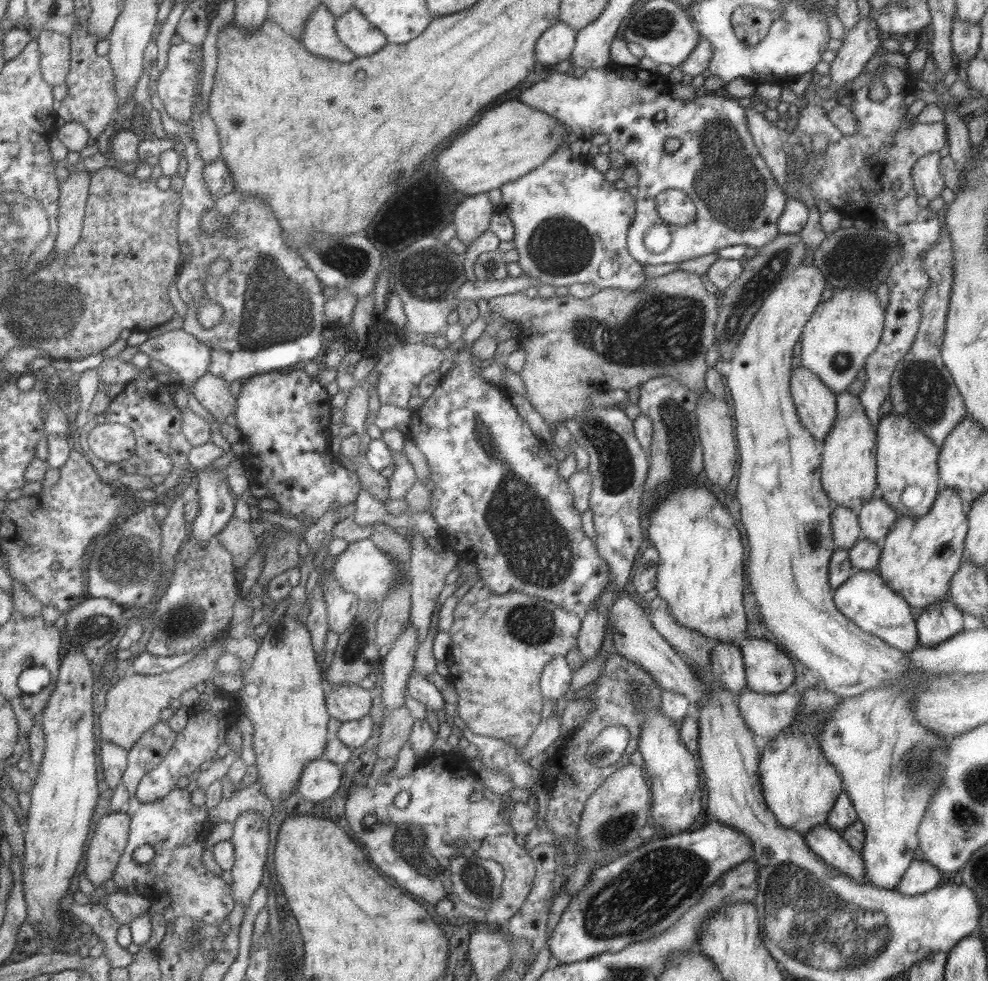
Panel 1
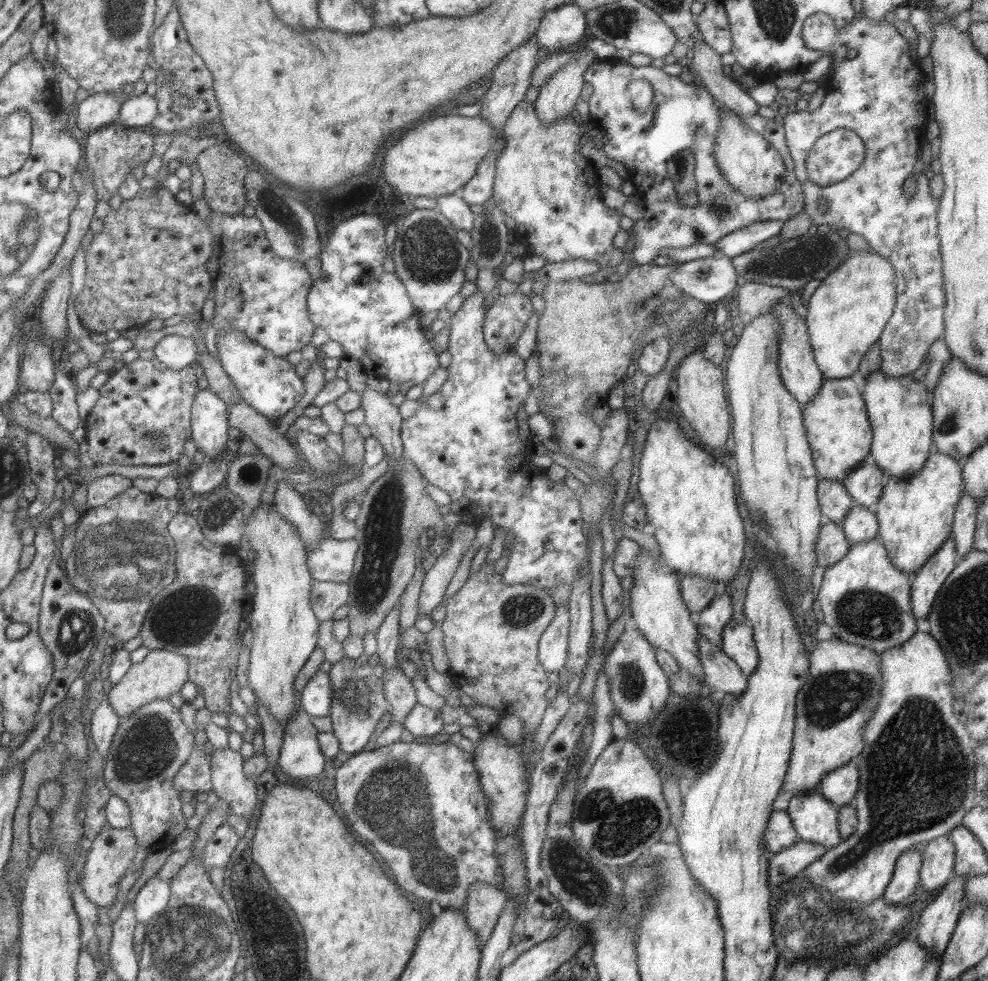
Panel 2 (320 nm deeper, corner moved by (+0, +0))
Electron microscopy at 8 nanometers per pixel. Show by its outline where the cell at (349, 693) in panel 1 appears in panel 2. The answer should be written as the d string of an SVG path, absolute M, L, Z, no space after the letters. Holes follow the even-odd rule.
M317 669L298 694L299 708L311 718L328 716L331 708L335 707L332 698L329 675Z

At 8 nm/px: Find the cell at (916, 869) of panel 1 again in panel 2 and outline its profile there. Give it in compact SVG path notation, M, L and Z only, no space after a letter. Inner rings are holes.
M910 848L903 851L897 857L894 864L893 872L891 873L891 878L889 882L886 883L885 888L882 892L882 900L887 903L895 904L895 902L907 901L907 898L912 899L917 893L917 886L915 884L919 882L919 869L921 866L921 855L915 848Z

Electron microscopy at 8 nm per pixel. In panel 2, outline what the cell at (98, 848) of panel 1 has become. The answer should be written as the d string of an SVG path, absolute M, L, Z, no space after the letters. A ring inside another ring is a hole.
M107 823L92 841L81 870L80 888L89 902L97 905L99 910L107 910L118 900L119 882L129 872L137 846L138 842L134 838L134 831L130 827L109 827Z

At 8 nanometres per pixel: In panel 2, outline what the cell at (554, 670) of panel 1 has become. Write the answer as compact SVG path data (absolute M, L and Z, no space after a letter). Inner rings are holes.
M561 605L554 610L554 617L551 622L543 629L538 638L538 655L539 662L547 672L558 672L566 664L566 656L568 653L568 628L570 616L568 605Z

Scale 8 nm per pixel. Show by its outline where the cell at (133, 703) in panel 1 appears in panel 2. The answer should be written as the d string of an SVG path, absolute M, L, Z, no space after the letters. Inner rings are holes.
M148 649L148 653L143 657L139 663L132 664L128 671L119 679L117 684L109 687L109 691L105 694L105 699L113 707L117 716L121 719L129 717L135 709L146 705L157 699L167 699L170 694L178 692L183 686L183 683L188 680L188 658L180 654L175 654L169 651L159 649Z

